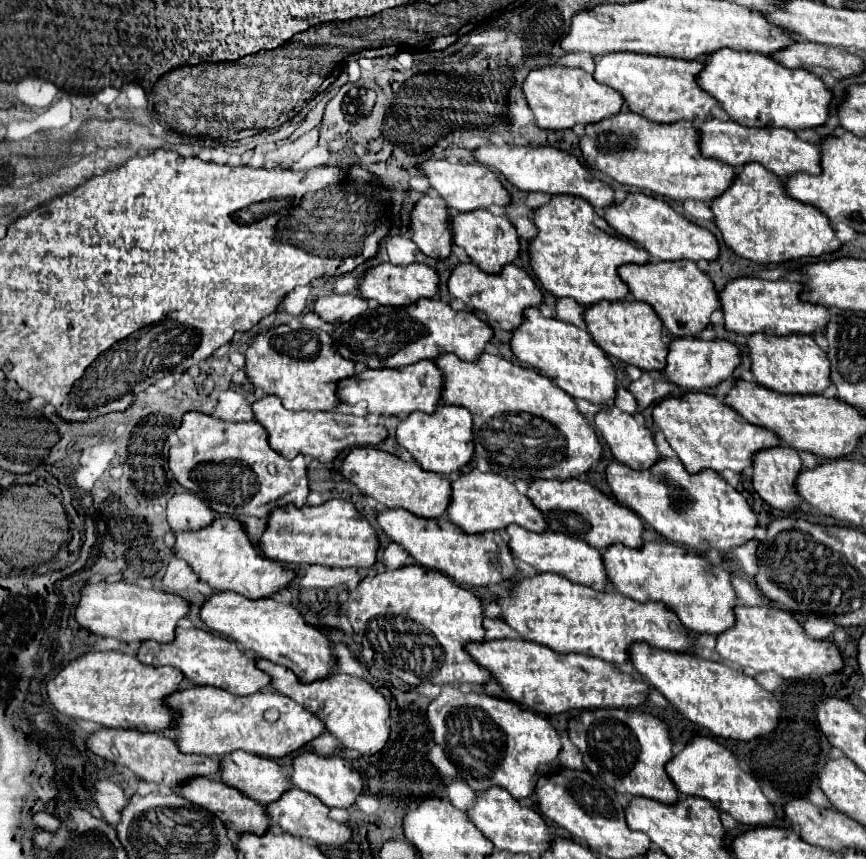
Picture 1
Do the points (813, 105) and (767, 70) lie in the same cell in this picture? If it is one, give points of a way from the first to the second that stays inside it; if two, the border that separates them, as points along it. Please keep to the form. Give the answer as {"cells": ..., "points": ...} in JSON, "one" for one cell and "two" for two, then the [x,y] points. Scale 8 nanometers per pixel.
{"cells":"one","points":[[799,109]]}

